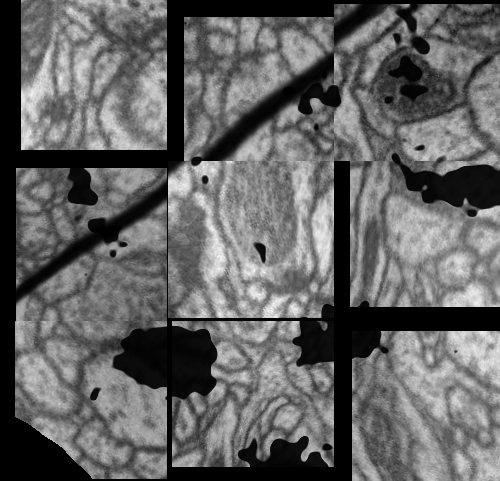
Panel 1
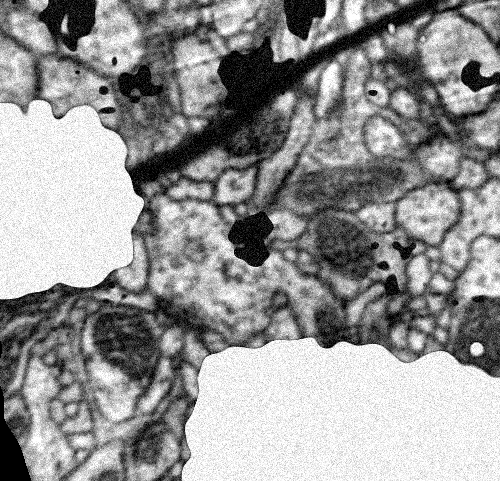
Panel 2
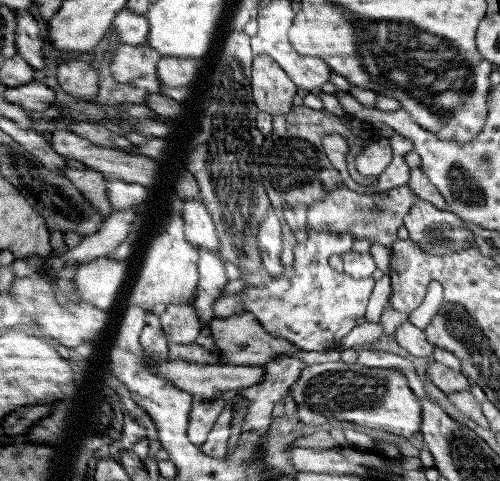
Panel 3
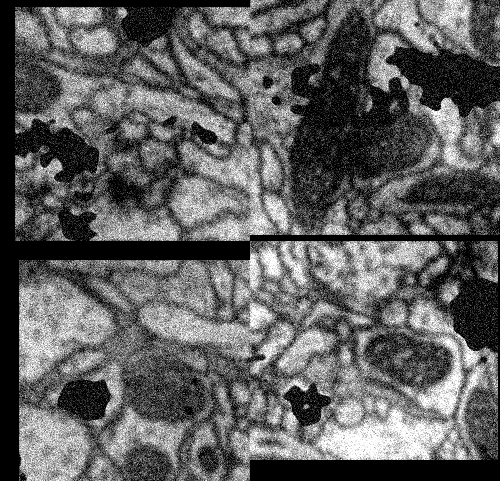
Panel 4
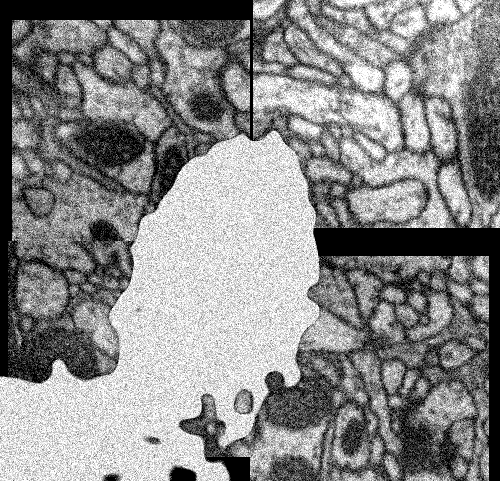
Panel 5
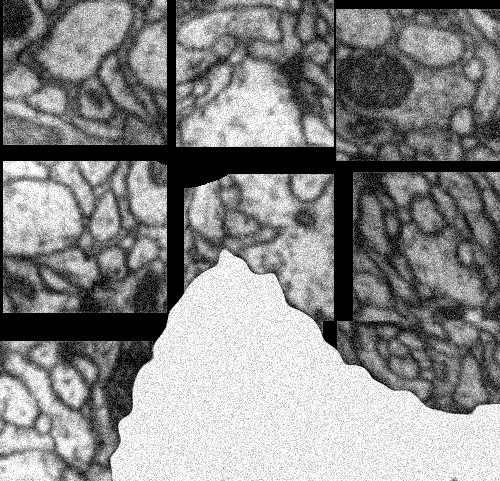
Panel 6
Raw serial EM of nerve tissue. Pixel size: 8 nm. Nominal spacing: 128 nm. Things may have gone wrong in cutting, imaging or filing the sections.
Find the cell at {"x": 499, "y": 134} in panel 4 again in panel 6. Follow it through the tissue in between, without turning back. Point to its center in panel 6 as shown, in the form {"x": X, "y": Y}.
{"x": 474, "y": 70}

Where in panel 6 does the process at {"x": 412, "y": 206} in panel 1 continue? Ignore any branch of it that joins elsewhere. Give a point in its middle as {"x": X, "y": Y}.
{"x": 26, "y": 470}

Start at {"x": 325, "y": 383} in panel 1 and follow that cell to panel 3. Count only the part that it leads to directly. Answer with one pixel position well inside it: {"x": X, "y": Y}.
{"x": 130, "y": 167}

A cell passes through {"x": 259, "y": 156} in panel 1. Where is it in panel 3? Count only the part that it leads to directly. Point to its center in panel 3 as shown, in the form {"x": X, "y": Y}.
{"x": 200, "y": 229}

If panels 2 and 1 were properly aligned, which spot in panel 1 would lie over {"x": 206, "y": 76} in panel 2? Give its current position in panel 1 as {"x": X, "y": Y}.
{"x": 383, "y": 227}

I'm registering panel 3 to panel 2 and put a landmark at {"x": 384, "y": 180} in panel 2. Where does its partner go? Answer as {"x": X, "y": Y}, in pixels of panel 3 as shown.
{"x": 234, "y": 107}

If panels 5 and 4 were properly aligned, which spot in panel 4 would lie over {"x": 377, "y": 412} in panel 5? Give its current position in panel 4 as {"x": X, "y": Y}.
{"x": 238, "y": 416}

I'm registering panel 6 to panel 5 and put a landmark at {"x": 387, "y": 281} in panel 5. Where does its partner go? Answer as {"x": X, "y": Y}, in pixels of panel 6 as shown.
{"x": 380, "y": 333}

